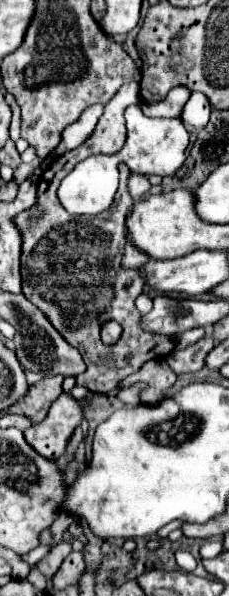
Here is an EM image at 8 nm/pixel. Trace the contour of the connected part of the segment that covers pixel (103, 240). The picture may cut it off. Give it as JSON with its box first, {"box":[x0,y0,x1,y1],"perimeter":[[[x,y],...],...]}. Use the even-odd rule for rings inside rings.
{"box":[18,81,174,393],"perimeter":[[[130,81],[120,87],[114,99],[106,105],[94,133],[84,145],[72,149],[58,157],[46,175],[38,179],[38,203],[46,213],[40,223],[28,223],[30,211],[18,213],[18,225],[22,233],[22,293],[32,301],[54,325],[54,329],[74,345],[86,359],[88,369],[76,377],[78,385],[88,387],[92,393],[110,393],[122,379],[138,371],[146,361],[166,357],[174,349],[174,341],[162,339],[160,335],[150,335],[140,329],[140,313],[134,299],[144,289],[144,279],[140,269],[124,269],[122,253],[128,241],[126,217],[132,211],[134,201],[126,191],[126,179],[130,169],[124,163],[118,165],[119,187],[114,203],[108,211],[96,217],[76,217],[70,215],[58,201],[58,183],[74,169],[76,163],[94,153],[118,153],[126,141],[124,109],[138,103],[138,83]],[[100,319],[114,319],[124,327],[124,333],[116,345],[104,345],[100,341]]]}

